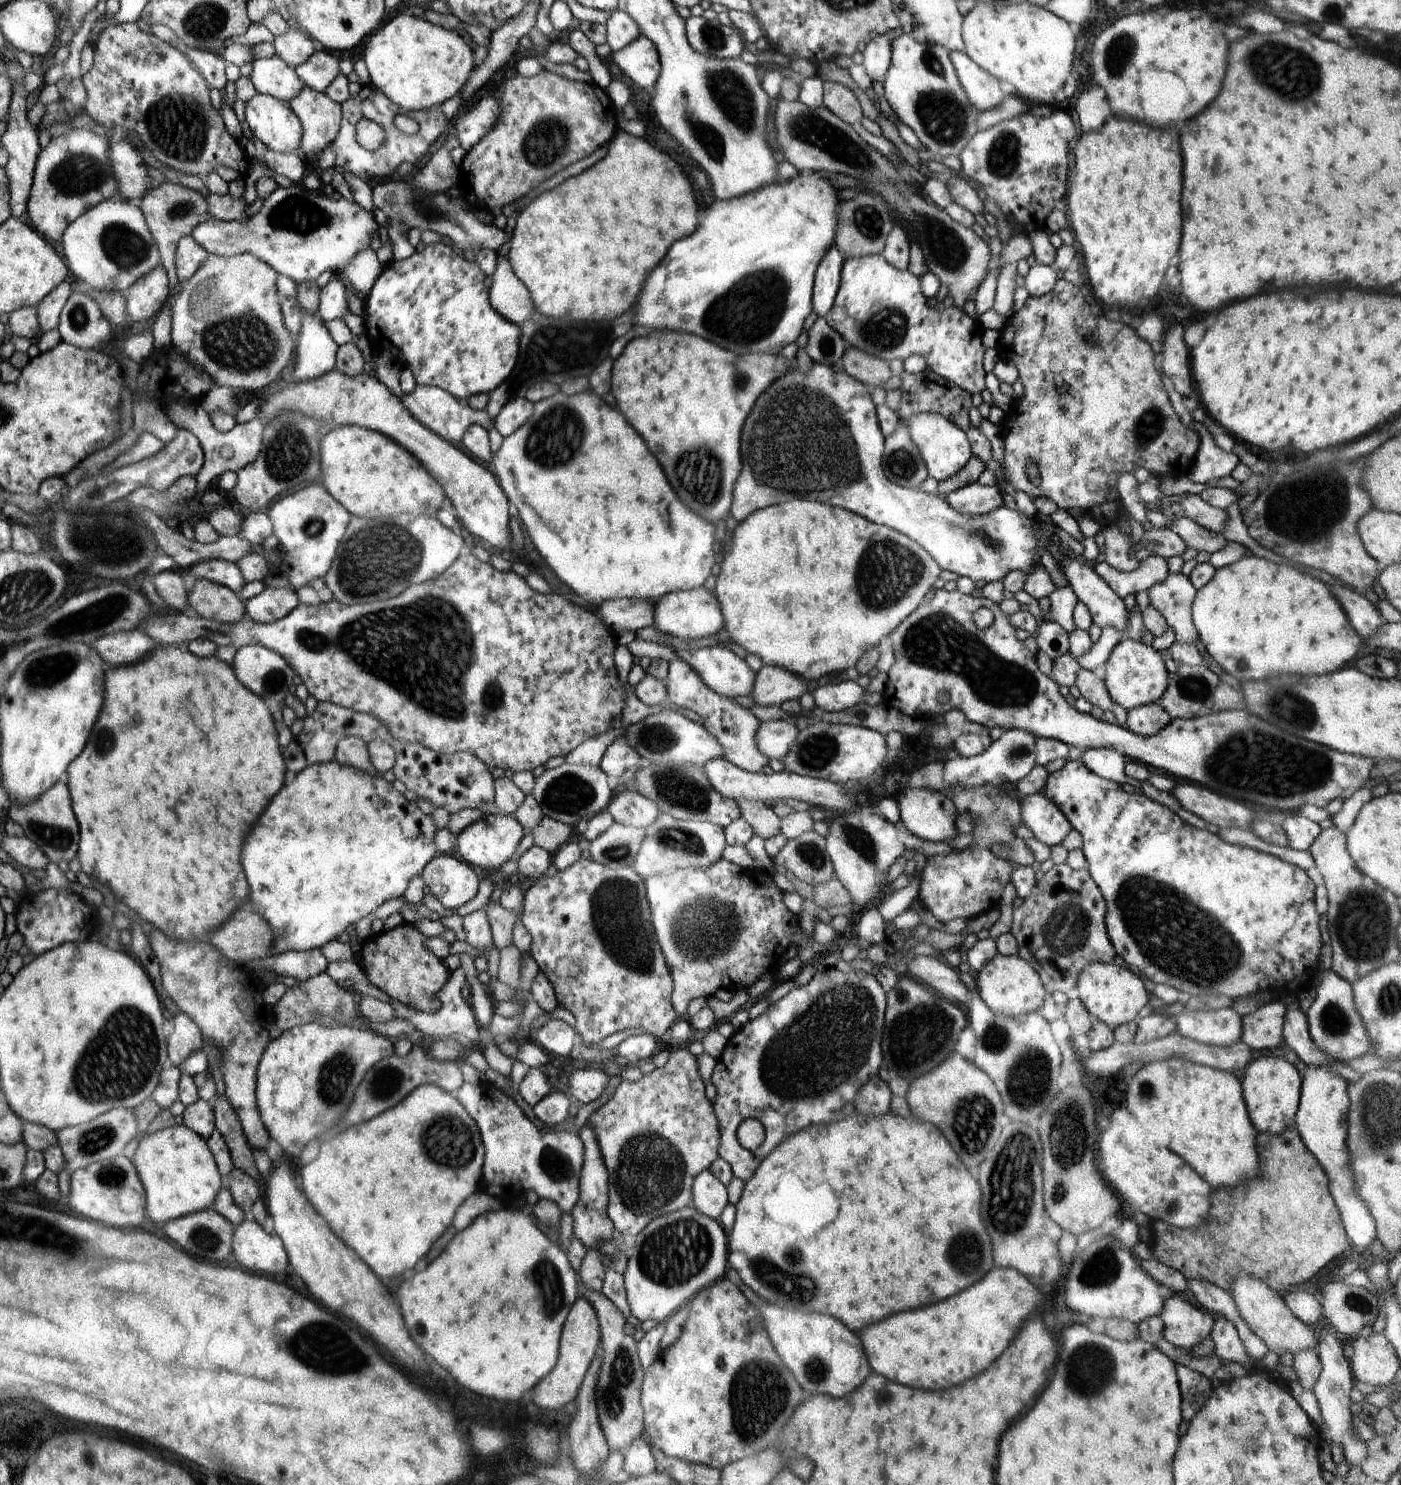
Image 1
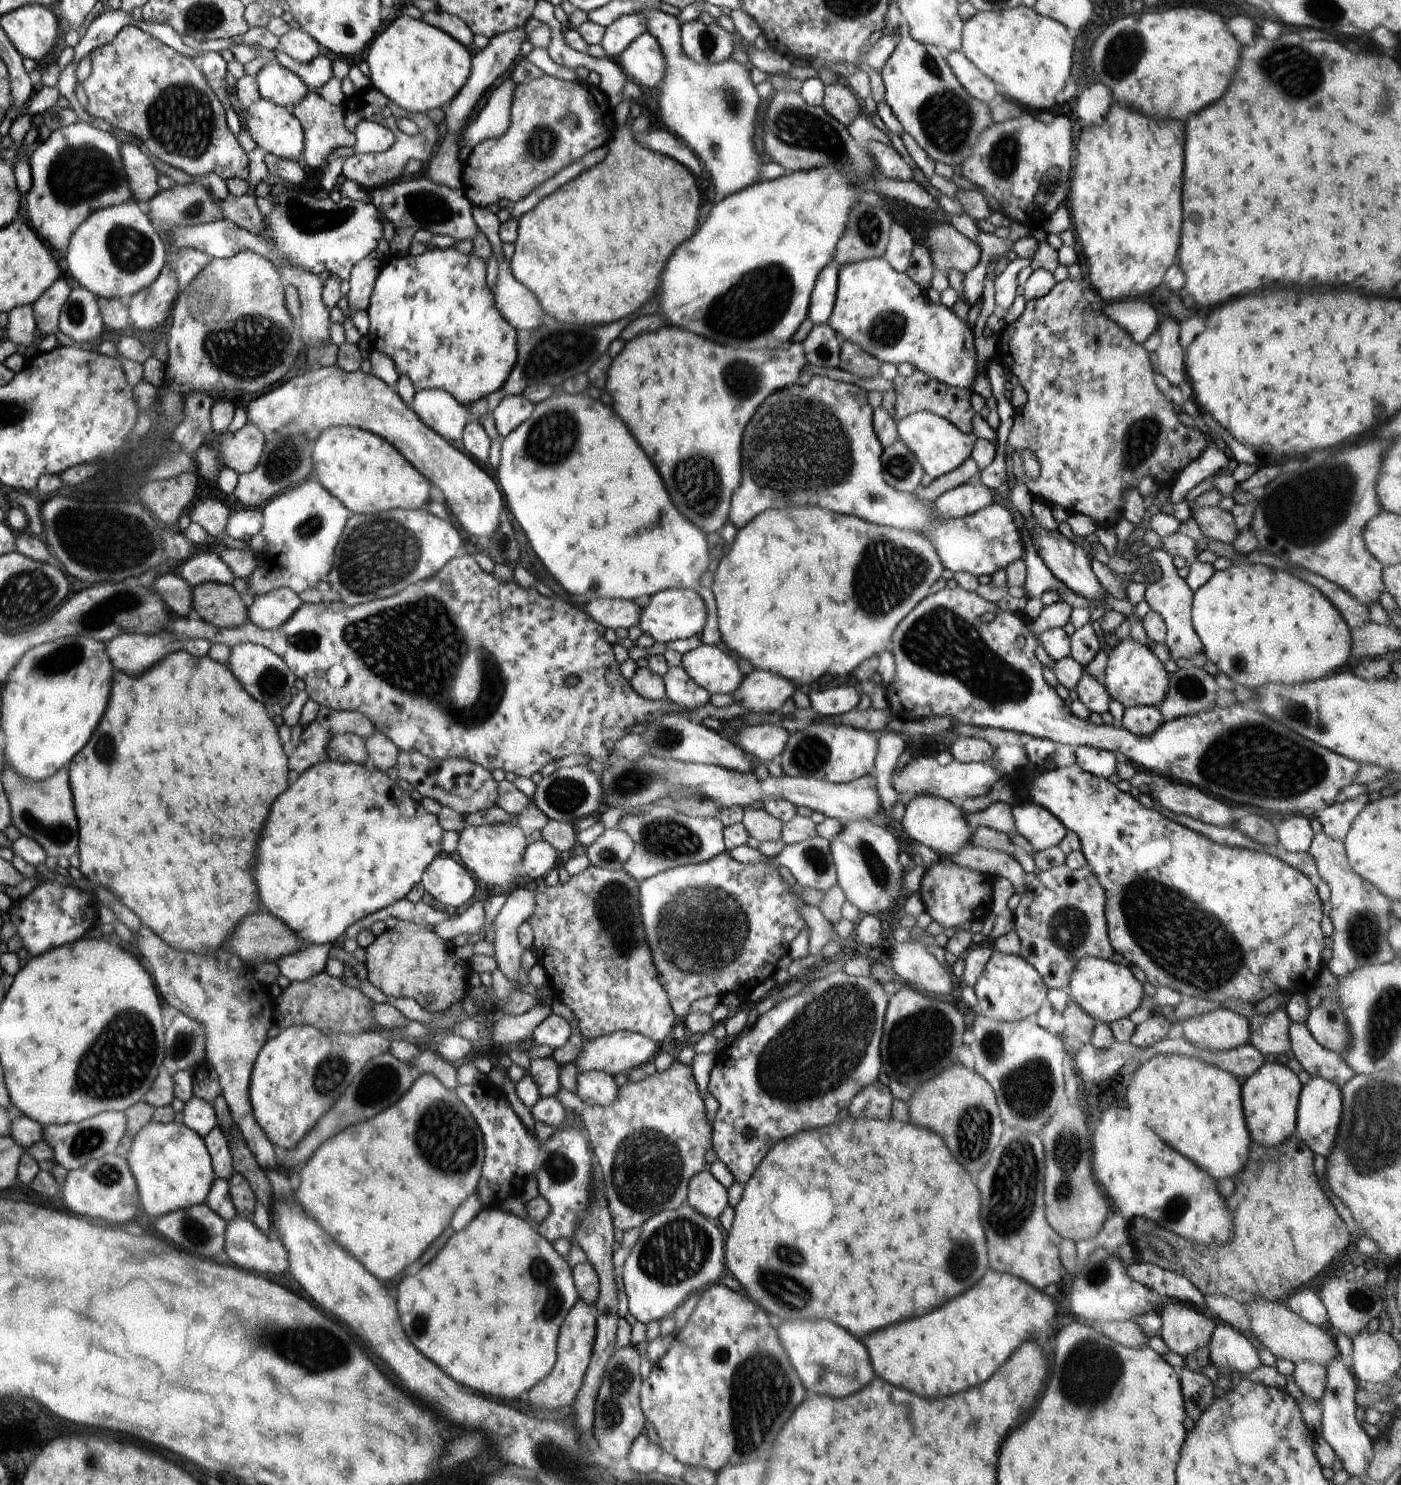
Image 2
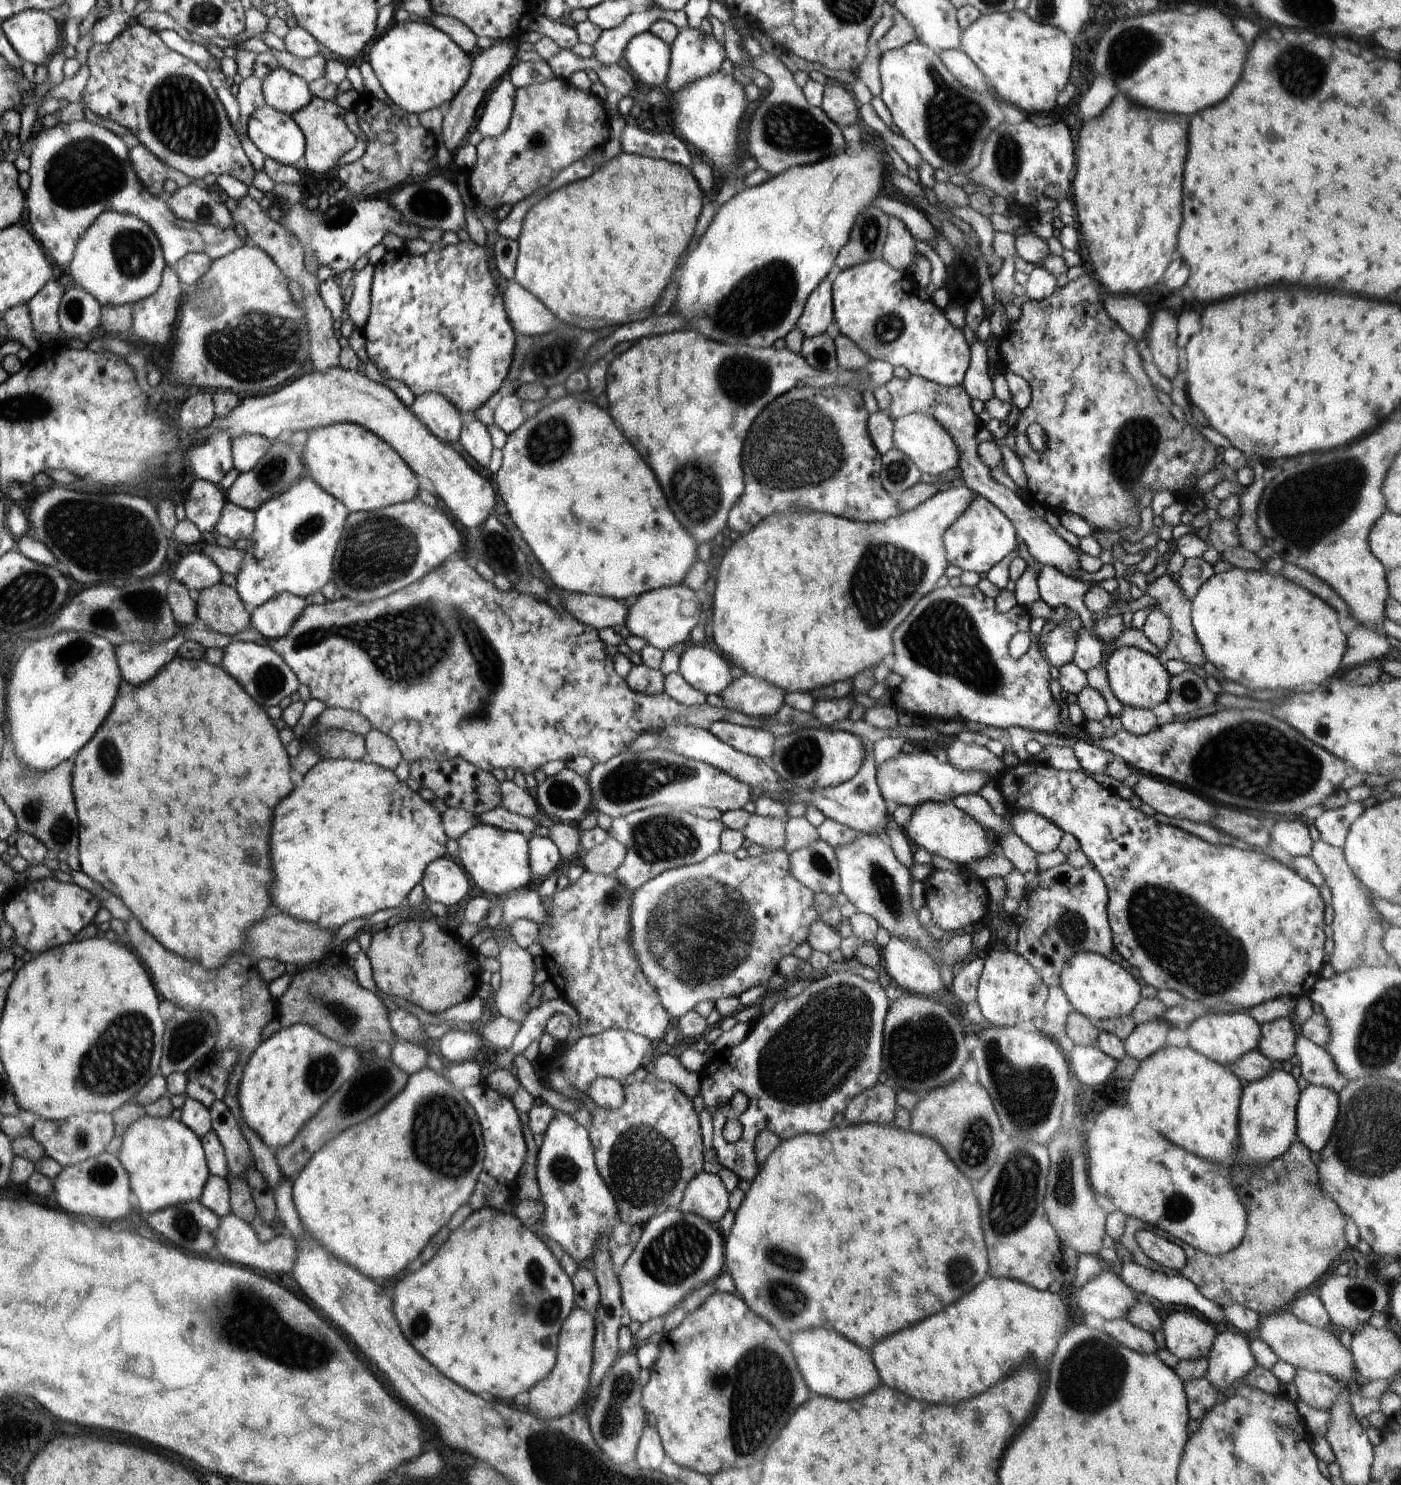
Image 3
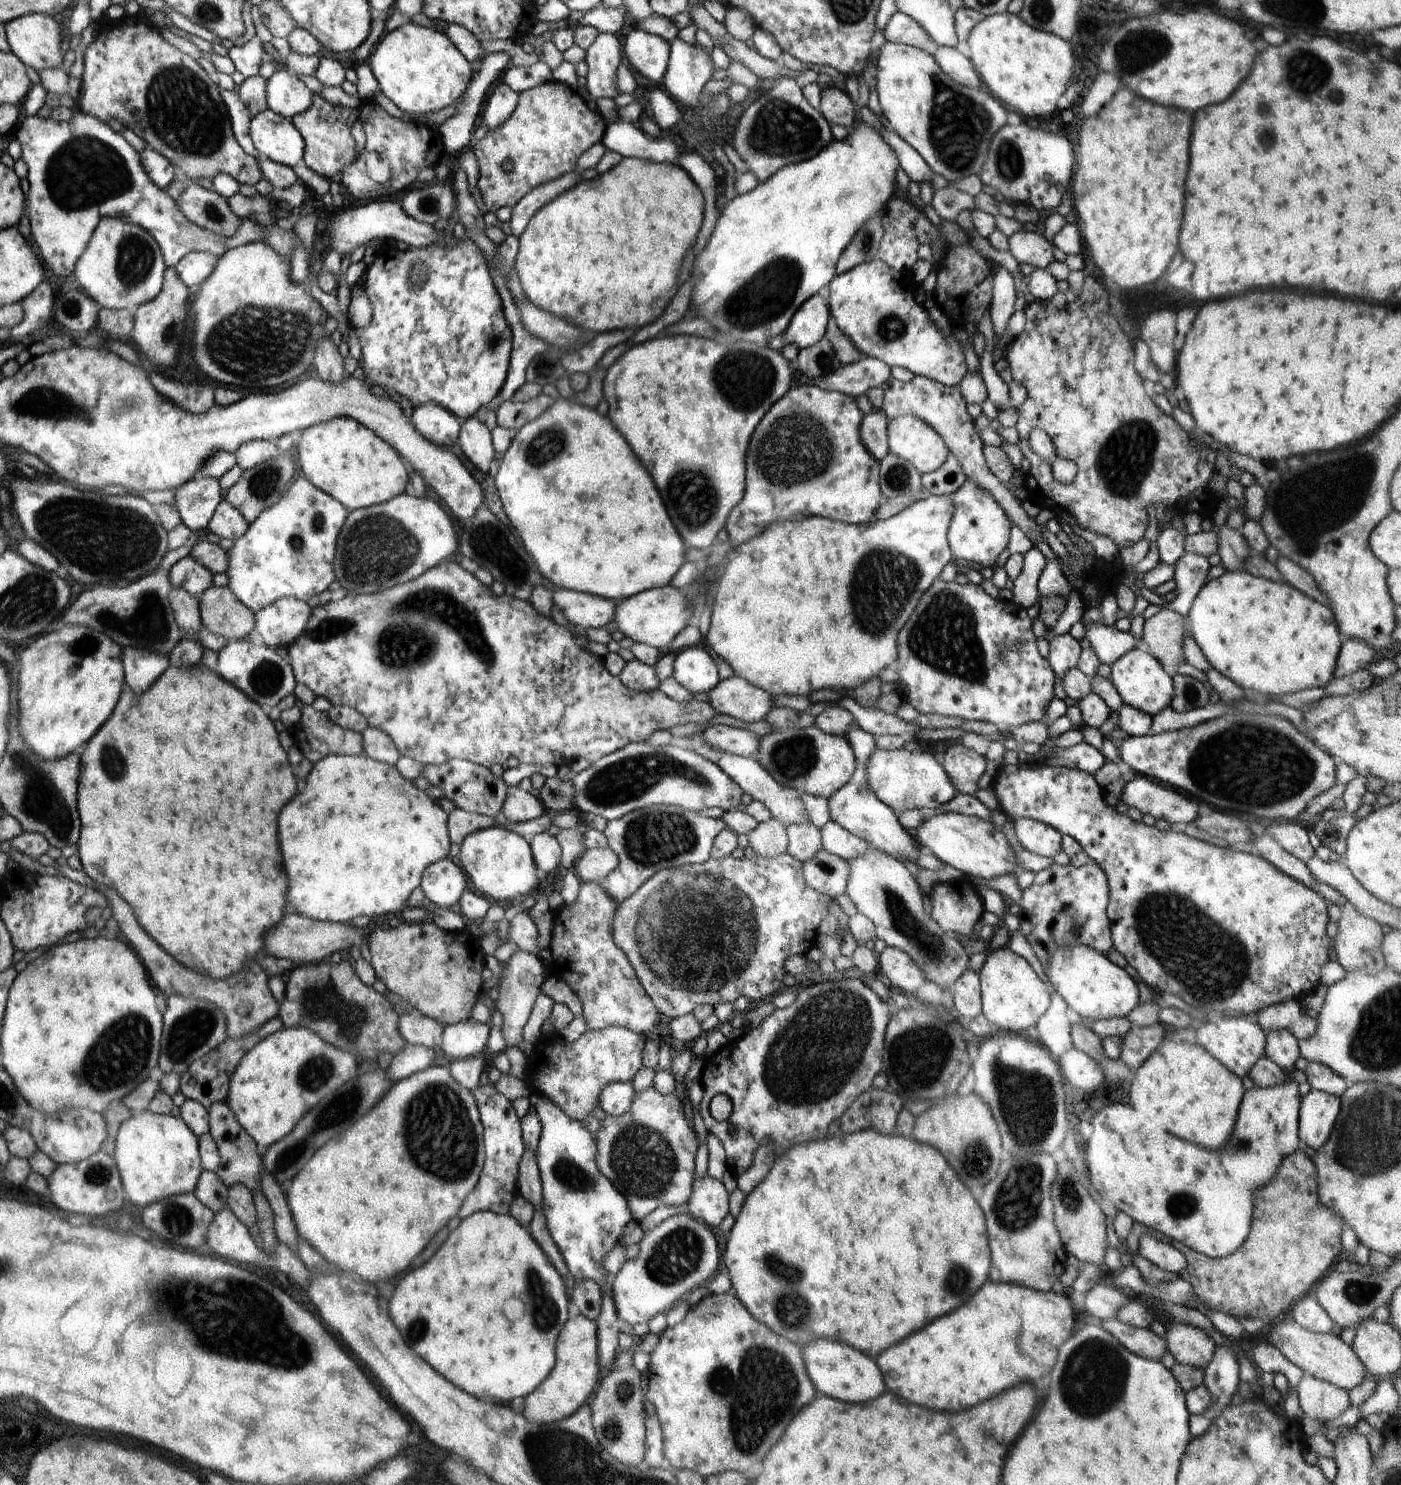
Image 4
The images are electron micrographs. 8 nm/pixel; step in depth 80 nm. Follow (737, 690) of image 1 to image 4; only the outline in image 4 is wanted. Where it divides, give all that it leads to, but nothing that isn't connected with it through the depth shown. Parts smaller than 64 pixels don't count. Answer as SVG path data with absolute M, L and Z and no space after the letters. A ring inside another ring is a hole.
M699 644L675 653L672 677L694 694L707 693L721 681L714 659Z

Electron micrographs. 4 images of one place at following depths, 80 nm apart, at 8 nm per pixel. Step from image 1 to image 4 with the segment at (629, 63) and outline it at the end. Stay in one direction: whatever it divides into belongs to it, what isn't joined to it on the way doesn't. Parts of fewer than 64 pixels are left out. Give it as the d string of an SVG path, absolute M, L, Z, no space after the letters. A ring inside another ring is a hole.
M634 27L624 40L624 54L628 62L646 76L651 84L662 84L666 74L671 43L658 35L653 35Z

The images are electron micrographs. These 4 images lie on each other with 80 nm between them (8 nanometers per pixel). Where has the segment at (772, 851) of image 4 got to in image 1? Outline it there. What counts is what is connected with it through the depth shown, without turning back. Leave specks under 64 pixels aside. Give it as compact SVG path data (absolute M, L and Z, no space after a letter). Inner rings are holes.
M748 799L736 802L740 807L741 817L752 827L756 836L766 840L781 834L781 820L765 802Z

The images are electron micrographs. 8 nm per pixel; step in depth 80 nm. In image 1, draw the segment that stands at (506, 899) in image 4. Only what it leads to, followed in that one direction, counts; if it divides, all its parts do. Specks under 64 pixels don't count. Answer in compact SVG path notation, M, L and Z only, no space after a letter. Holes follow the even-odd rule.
M488 813L482 820L468 825L455 840L456 855L474 868L478 873L493 873L493 878L498 877L499 882L503 882L504 874L501 874L502 867L514 856L518 850L520 840L526 834L523 827L518 823L514 814L492 814Z

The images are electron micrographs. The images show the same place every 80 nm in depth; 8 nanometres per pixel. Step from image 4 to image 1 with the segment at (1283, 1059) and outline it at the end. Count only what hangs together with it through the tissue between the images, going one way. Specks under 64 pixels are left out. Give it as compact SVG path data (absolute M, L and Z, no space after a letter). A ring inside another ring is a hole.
M1277 1000L1241 1017L1241 1040L1252 1050L1276 1050L1285 1043L1283 1026L1287 1007Z

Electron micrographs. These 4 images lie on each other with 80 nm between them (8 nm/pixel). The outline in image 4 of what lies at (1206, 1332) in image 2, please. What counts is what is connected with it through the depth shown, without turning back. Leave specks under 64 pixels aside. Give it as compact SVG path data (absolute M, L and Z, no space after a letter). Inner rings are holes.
M1173 1321L1166 1331L1167 1352L1179 1365L1205 1370L1217 1347L1213 1339L1192 1326Z

